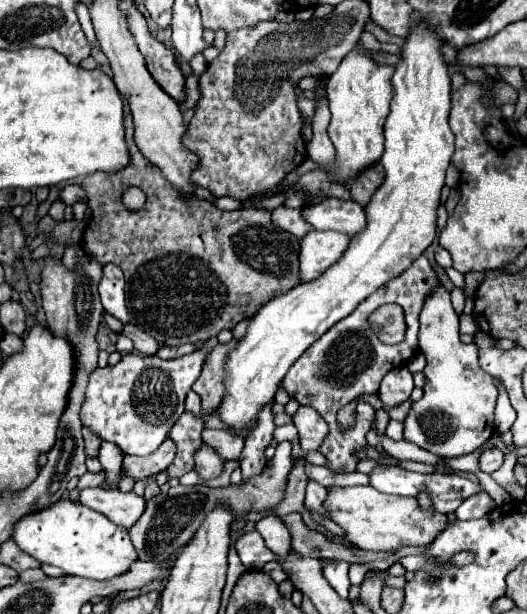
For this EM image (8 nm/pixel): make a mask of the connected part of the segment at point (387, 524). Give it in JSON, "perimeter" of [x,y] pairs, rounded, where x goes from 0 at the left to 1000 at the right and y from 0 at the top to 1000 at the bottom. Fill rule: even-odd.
{"perimeter":[[[626,793],[619,826],[630,849],[653,858],[660,881],[694,897],[755,897],[759,891],[808,891],[835,871],[850,842],[820,826],[801,829],[786,809],[751,809],[713,800],[710,793]],[[793,832],[793,842],[789,842]]]}

